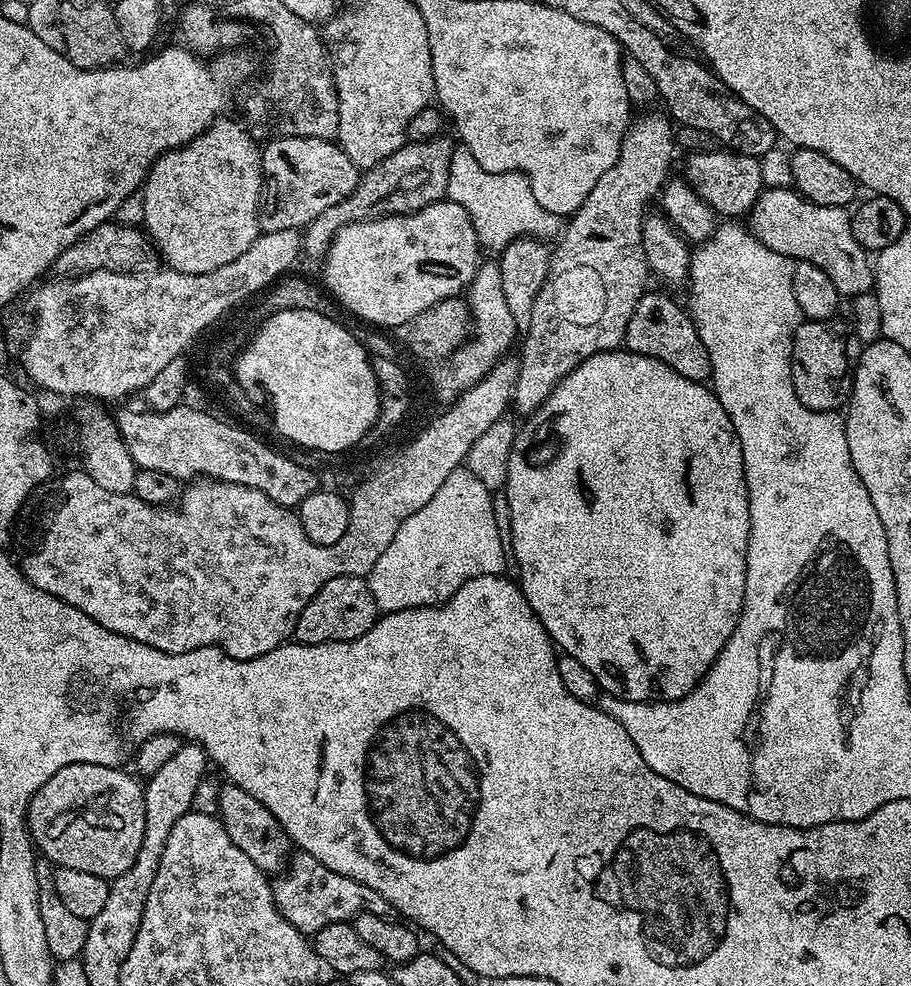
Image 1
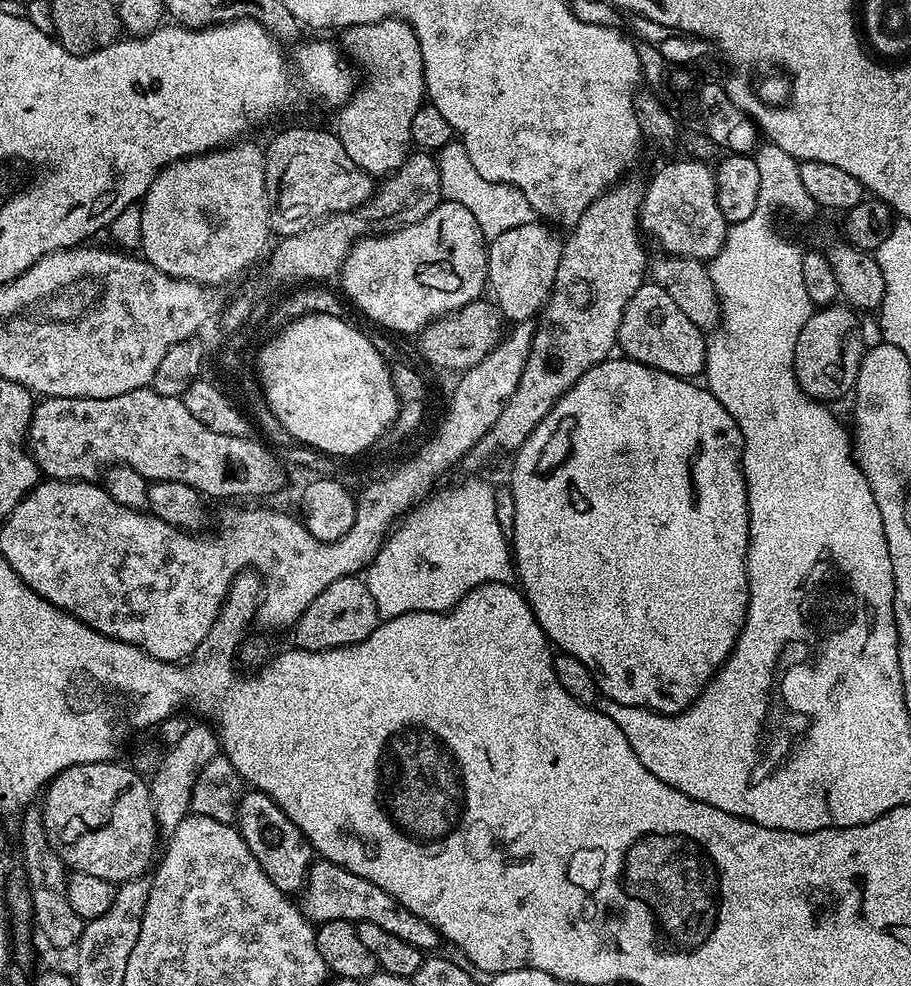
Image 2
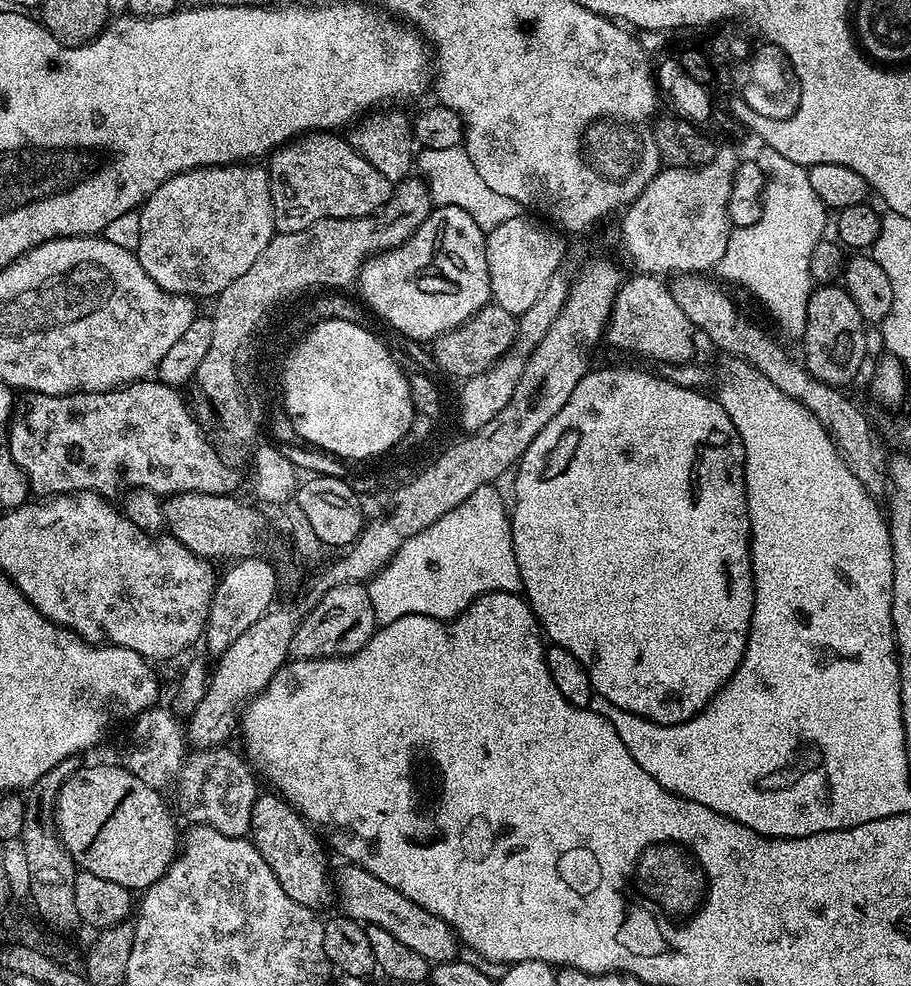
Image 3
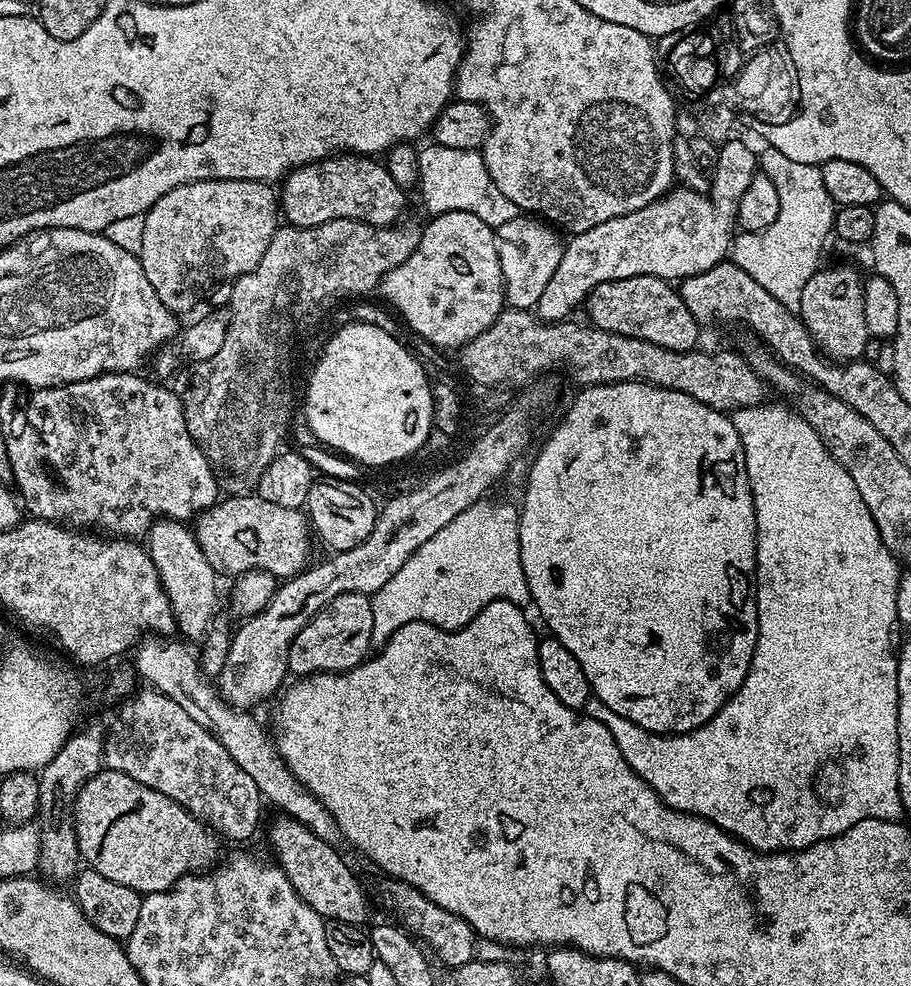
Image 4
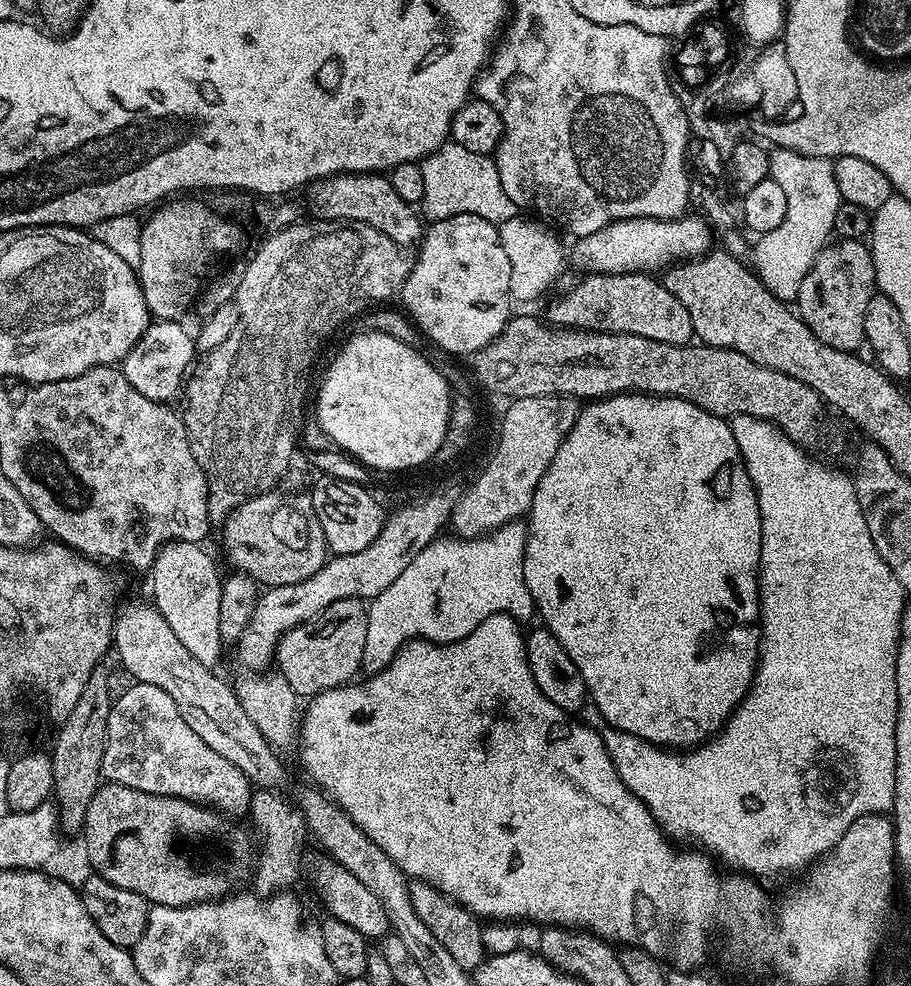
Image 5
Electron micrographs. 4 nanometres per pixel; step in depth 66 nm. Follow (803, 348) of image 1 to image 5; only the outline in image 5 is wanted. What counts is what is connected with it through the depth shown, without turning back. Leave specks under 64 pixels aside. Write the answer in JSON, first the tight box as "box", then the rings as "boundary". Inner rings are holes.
{"box":[794,239,877,352],"boundary":[[[837,239],[818,254],[802,281],[794,304],[806,326],[810,326],[826,346],[834,346],[834,350],[843,352],[856,352],[859,344],[865,343],[866,306],[870,306],[877,292],[871,247],[864,240]]]}

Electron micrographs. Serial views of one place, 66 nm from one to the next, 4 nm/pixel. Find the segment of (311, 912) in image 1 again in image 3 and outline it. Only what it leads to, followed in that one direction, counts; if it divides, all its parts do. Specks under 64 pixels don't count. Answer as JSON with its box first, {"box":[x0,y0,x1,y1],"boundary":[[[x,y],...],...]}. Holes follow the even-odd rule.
{"box":[334,863,457,966],"boundary":[[[345,863],[343,867],[337,872],[335,869],[334,872],[334,896],[335,899],[340,899],[339,911],[343,915],[358,920],[365,926],[381,928],[394,934],[398,942],[410,946],[410,950],[418,950],[418,954],[422,954],[422,958],[426,958],[429,965],[435,966],[457,959],[456,931],[442,917],[438,914],[430,914],[430,910],[422,910],[418,902],[410,902],[406,894],[394,890],[394,886],[386,886],[382,878],[374,878],[370,870],[349,863]]]}

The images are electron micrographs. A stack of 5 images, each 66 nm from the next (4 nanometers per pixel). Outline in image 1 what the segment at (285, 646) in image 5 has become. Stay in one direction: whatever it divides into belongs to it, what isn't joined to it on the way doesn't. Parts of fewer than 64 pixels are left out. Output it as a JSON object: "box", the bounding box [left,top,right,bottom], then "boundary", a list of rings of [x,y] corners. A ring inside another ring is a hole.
{"box":[294,576,378,644],"boundary":[[[362,576],[336,577],[326,582],[298,615],[294,640],[298,644],[337,644],[362,638],[366,630],[376,625],[377,619],[378,609],[367,579]]]}

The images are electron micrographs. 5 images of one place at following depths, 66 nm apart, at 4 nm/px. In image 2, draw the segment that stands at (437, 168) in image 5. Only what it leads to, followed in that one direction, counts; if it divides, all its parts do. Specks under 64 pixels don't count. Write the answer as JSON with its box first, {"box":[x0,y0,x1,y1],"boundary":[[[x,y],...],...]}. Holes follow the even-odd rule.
{"box":[438,142,534,242],"boundary":[[[453,142],[439,149],[438,163],[443,199],[466,206],[466,210],[474,214],[474,222],[478,222],[485,241],[491,242],[511,227],[533,223],[534,213],[530,202],[526,202],[526,194],[509,184],[499,184],[482,178],[482,174],[474,170],[474,162],[470,162],[459,143]]]}

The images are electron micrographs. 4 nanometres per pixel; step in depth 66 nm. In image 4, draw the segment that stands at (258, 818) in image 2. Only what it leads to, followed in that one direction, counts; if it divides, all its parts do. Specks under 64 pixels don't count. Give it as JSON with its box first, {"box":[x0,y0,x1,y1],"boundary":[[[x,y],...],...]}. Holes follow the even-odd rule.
{"box":[268,815,368,925],"boundary":[[[277,815],[277,820],[268,828],[268,844],[272,847],[275,863],[284,871],[290,886],[325,921],[338,920],[365,925],[368,918],[368,898],[355,874],[336,853],[331,844],[322,842],[302,822],[292,816]]]}

